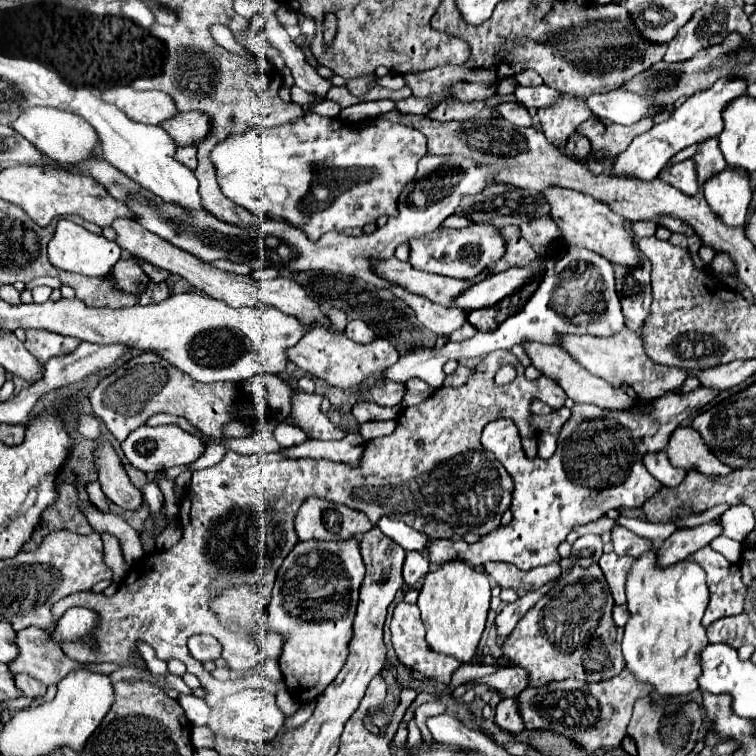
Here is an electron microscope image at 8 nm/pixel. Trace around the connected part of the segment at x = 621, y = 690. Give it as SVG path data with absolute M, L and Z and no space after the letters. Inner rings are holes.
M625 668L621 674L609 680L587 684L585 690L579 690L577 680L561 680L549 682L541 688L525 688L515 696L515 700L527 730L549 730L553 734L565 736L585 752L597 754L599 750L607 752L621 744L631 720L635 700L651 692L651 684L633 680L633 676L629 676L629 670Z

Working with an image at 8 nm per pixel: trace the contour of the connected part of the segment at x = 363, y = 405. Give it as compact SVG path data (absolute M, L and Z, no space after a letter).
M361 400L353 406L353 416L357 418L359 424L363 422L371 422L371 420L397 420L403 412L403 406L393 406L393 408L385 408L367 400Z

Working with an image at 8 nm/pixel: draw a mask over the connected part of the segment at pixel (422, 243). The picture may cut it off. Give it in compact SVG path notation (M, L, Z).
M477 222L461 230L437 228L433 232L427 232L425 236L409 240L407 244L409 244L409 264L413 264L413 268L465 280L479 276L493 262L501 260L501 256L505 254L505 240L501 236L501 230L487 222Z

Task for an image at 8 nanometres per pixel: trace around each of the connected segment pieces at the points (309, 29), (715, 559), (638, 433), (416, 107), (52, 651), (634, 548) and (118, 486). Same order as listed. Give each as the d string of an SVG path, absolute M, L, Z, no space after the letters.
M299 16L299 28L301 28L301 34L305 34L305 48L309 48L311 40L315 38L315 22L307 16Z
M709 546L689 556L689 560L699 562L707 572L711 602L707 608L707 616L703 616L703 624L709 626L713 620L719 620L723 616L741 614L745 604L745 584L741 582L741 572L731 572L731 562Z
M699 386L697 390L681 394L681 396L669 392L653 402L643 402L645 410L637 410L637 412L635 408L615 412L615 410L603 410L603 408L589 406L589 404L575 404L571 408L569 420L563 424L557 436L557 450L549 460L543 460L543 458L529 460L525 456L521 438L519 438L519 432L515 432L513 420L507 420L507 418L493 420L489 426L485 426L481 442L485 450L497 456L497 460L507 468L507 472L511 474L515 482L513 504L511 504L513 520L503 530L495 528L493 532L481 536L479 542L475 544L467 544L465 540L457 540L457 542L455 540L431 540L427 546L429 562L435 566L441 566L453 560L461 560L471 566L483 566L485 562L495 560L495 562L515 564L521 570L531 570L531 568L555 562L555 548L567 538L567 534L573 530L575 524L593 522L611 508L621 508L621 506L639 508L649 496L653 496L661 488L661 482L647 472L643 464L643 456L647 452L665 450L671 432L675 432L675 428L681 426L687 418L695 416L699 408L707 406L717 394L719 390L705 388L705 386Z
M415 96L399 100L399 102L395 102L395 106L403 114L419 114L419 116L425 116L429 110L433 110L431 102L427 102L423 98L415 98Z
M29 626L29 628L21 630L21 632L17 632L17 646L19 646L19 658L15 658L15 660L9 664L11 672L13 672L13 674L19 674L19 672L29 674L29 676L41 680L45 686L57 684L57 682L59 682L67 672L71 672L73 668L82 667L91 672L106 675L122 668L122 666L117 663L88 664L75 662L75 660L71 660L71 658L67 658L67 656L63 654L63 650L51 640L51 636L49 636L45 630L33 628L33 626Z
M615 526L611 530L611 540L613 540L613 546L615 546L615 554L619 556L641 556L643 552L647 552L653 544L651 540L647 538L641 538L637 536L635 532L623 528L623 526Z
M103 444L95 452L95 468L99 474L99 482L103 494L123 510L139 510L143 504L143 494L131 484L129 476L125 474L119 456L111 448L111 444Z

